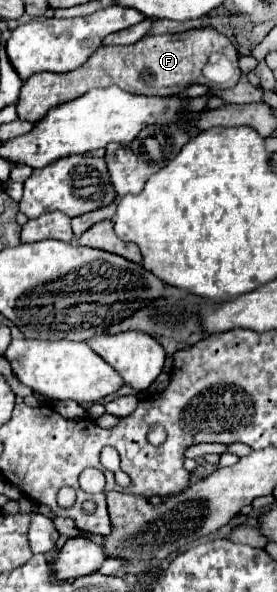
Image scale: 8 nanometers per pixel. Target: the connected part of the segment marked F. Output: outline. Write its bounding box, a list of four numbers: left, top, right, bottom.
[17,28,237,124]

